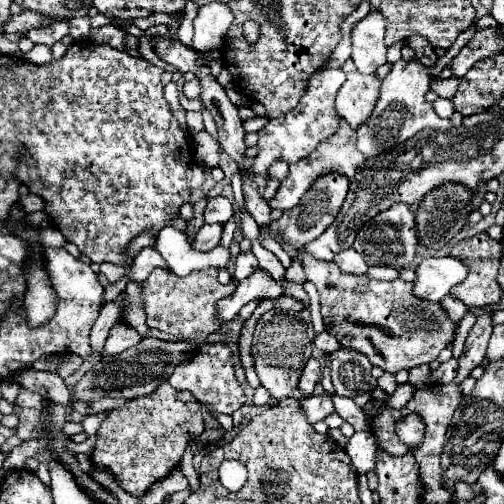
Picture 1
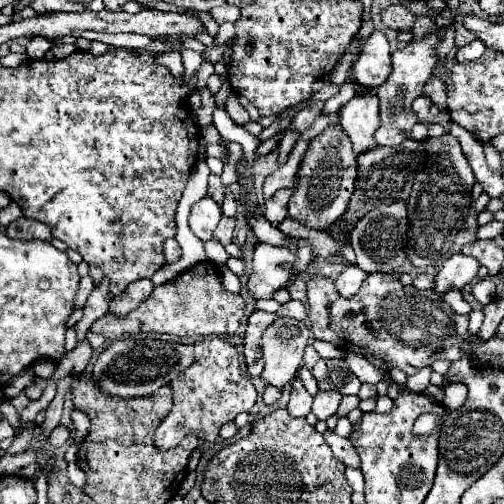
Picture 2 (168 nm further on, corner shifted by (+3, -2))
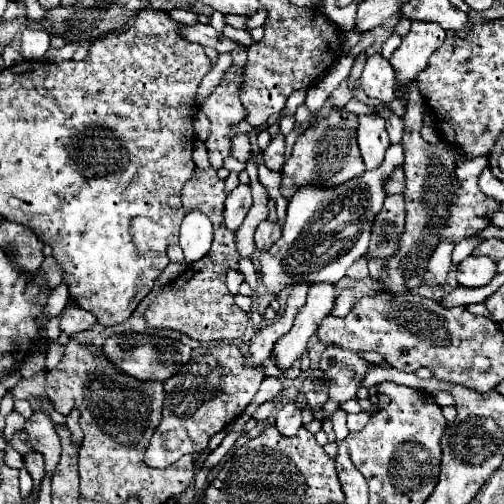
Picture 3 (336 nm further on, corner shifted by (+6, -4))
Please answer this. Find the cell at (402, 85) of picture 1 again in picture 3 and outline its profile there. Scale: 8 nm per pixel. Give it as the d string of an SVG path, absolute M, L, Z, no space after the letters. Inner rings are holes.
M413 22L401 46L389 62L395 68L397 84L411 84L429 64L429 56L445 42L445 30L431 22Z

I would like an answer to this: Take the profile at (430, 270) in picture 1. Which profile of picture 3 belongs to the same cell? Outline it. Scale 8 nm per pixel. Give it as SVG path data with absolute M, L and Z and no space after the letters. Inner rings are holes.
M469 256L465 258L455 272L455 280L459 286L477 288L489 284L489 280L495 276L495 262L487 256Z

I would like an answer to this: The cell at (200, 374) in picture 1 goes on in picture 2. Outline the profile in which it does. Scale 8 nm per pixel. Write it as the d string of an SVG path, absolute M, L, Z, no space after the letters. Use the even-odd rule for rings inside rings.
M206 338L194 344L194 362L190 368L178 374L176 382L170 384L174 392L174 404L168 416L154 432L152 444L158 450L176 448L184 436L196 434L200 440L214 442L218 438L218 430L222 424L234 420L240 412L250 410L258 392L248 376L242 376L238 352L236 348L222 338Z

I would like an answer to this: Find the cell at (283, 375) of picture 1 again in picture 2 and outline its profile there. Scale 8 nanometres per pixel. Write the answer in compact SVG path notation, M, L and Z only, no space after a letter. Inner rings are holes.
M278 318L264 332L262 378L276 388L284 388L302 366L302 354L306 346L308 332L298 332L294 336L294 328L282 328L282 318Z

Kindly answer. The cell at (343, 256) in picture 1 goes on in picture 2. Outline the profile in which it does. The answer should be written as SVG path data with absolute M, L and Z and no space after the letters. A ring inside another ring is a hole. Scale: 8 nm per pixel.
M350 264L342 274L340 278L336 280L336 292L342 296L342 298L354 298L364 282L368 274L364 270L360 270L358 266Z

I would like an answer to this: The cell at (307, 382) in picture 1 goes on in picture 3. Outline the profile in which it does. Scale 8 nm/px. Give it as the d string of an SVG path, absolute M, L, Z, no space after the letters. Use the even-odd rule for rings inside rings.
M289 402L285 404L279 412L277 412L277 420L275 420L275 426L281 434L285 436L293 436L297 434L297 430L303 426L303 420L301 420L301 410Z

